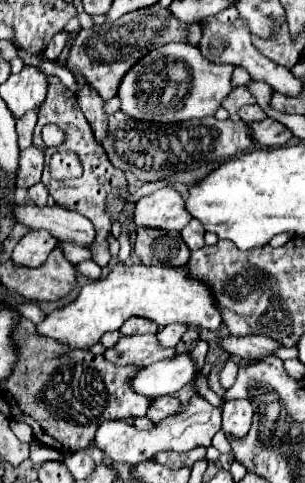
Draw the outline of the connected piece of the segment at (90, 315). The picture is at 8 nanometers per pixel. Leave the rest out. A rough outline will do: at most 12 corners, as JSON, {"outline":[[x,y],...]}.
{"outline":[[117,264],[37,334],[91,348],[131,316],[217,330],[185,268]]}

